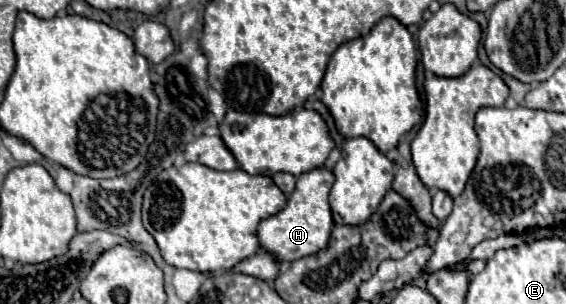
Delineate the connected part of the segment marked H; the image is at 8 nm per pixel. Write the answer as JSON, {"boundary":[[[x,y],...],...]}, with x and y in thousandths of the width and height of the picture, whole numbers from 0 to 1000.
{"boundary":[[[555,553],[527,579],[523,618],[509,651],[509,671],[484,711],[459,730],[456,783],[470,829],[488,842],[495,862],[516,862],[548,836],[565,829],[587,763],[587,691],[580,678],[580,638],[587,618],[587,559],[580,553]]]}

